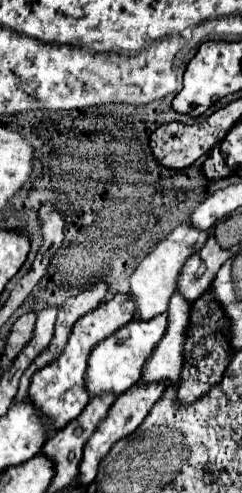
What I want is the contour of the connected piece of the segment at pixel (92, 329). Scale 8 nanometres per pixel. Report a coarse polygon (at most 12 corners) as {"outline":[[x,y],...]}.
{"outline":[[127,294],[73,326],[61,356],[33,374],[29,402],[49,430],[87,406],[87,358],[133,318]]}

